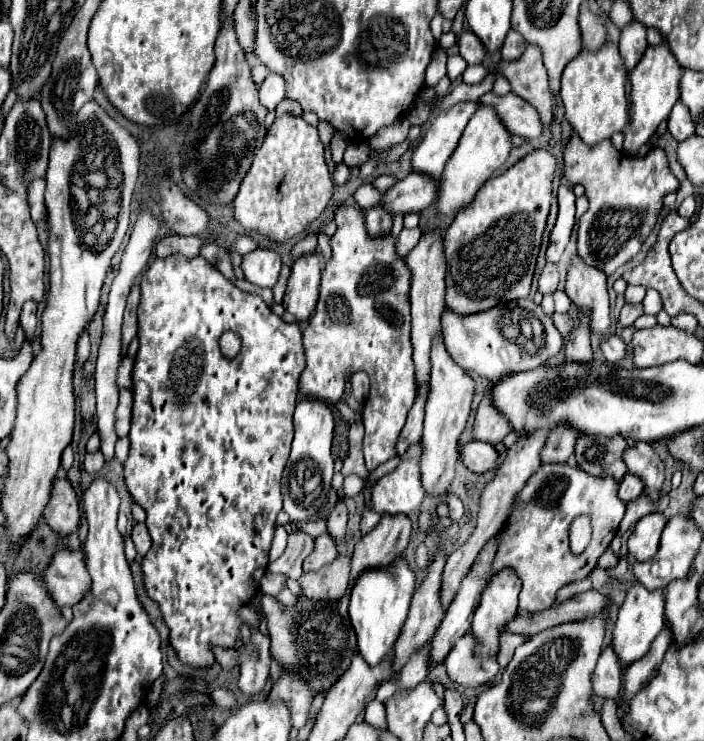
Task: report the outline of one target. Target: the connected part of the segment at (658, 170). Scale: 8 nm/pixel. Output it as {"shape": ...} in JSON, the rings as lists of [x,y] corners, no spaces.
{"shape":[[[572,130],[570,140],[560,144],[560,152],[564,160],[564,178],[570,180],[570,184],[582,184],[590,200],[588,212],[580,218],[578,254],[588,266],[600,266],[604,274],[612,276],[640,252],[644,240],[656,226],[664,206],[662,198],[668,192],[678,192],[680,182],[670,172],[668,156],[660,146],[654,146],[644,158],[634,158],[618,152],[610,140],[588,146]]]}

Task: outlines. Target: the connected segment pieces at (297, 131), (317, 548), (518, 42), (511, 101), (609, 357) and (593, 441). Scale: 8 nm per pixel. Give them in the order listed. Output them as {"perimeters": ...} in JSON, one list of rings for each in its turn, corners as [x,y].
{"perimeters":[[[[282,114],[266,132],[266,138],[244,176],[232,202],[236,220],[270,240],[284,242],[298,236],[324,212],[324,144],[318,130],[302,118]]],[[[330,534],[318,536],[314,540],[312,554],[304,560],[304,572],[308,572],[308,570],[320,570],[328,562],[334,562],[336,554],[338,554],[338,550],[336,550],[336,544],[334,544],[332,536]]],[[[510,30],[508,36],[506,36],[506,40],[504,40],[504,46],[502,46],[502,50],[500,50],[502,60],[506,60],[506,62],[514,62],[516,58],[520,58],[520,54],[524,52],[524,48],[526,48],[524,38],[522,38],[518,32]]],[[[488,92],[480,98],[480,102],[494,106],[496,112],[500,114],[500,118],[504,118],[506,128],[510,132],[514,132],[516,136],[532,140],[532,138],[538,138],[542,134],[544,126],[540,122],[540,116],[520,96],[516,96],[512,92],[506,96],[496,96],[494,92]]],[[[608,336],[602,340],[602,354],[608,364],[620,364],[620,360],[626,356],[626,344],[620,336]]],[[[582,434],[576,442],[578,468],[592,476],[614,476],[620,480],[626,474],[626,466],[622,462],[622,452],[626,448],[628,444],[620,436],[592,438],[592,434]]]]}

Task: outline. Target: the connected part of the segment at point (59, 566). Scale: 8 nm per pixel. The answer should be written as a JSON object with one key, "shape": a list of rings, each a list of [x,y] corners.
{"shape":[[[60,550],[54,554],[50,566],[44,570],[44,582],[52,600],[62,606],[74,606],[88,596],[90,576],[80,558],[80,552]]]}

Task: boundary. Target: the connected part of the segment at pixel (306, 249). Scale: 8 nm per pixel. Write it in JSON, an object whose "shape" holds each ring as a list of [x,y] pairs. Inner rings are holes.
{"shape":[[[310,234],[310,236],[302,238],[302,240],[292,248],[292,256],[294,256],[294,258],[300,258],[300,256],[304,256],[304,254],[316,252],[316,246],[318,246],[318,236],[316,236],[316,234]]]}

